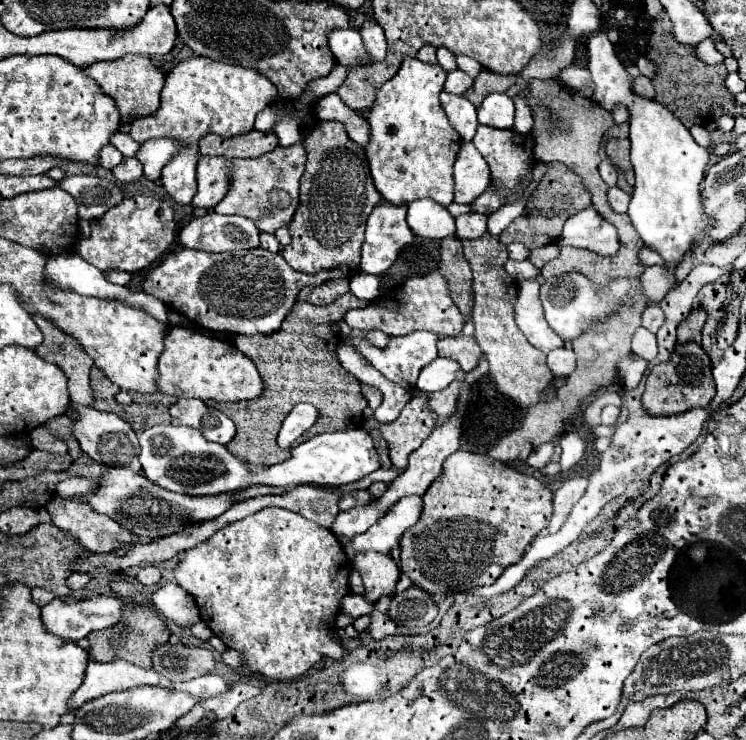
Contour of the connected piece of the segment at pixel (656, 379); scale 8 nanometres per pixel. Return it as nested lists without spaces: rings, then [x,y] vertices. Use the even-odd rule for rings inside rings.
[[[698,342],[678,344],[670,360],[660,362],[652,368],[646,380],[646,392],[642,404],[650,414],[678,414],[690,408],[704,408],[714,398],[712,362]]]

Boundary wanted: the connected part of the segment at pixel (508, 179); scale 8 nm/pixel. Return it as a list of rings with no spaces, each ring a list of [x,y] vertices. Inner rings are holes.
[[[480,124],[472,142],[478,148],[478,152],[484,156],[484,160],[488,162],[490,176],[492,176],[492,184],[488,186],[488,190],[484,190],[474,200],[474,210],[482,214],[492,214],[506,204],[506,198],[510,198],[512,192],[520,186],[520,180],[526,176],[530,166],[536,164],[534,140],[530,134],[514,134],[514,130],[500,130],[500,128],[490,128]]]

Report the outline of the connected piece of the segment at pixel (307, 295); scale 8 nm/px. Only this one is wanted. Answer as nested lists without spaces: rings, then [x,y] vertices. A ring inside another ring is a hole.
[[[332,280],[328,284],[322,284],[322,286],[316,286],[316,288],[302,288],[300,294],[298,294],[298,300],[306,300],[310,304],[332,304],[336,302],[338,296],[350,292],[348,288],[348,280]]]

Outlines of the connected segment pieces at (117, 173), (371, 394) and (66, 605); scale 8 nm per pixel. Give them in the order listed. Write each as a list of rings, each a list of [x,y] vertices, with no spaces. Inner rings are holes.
[[[122,158],[122,162],[112,170],[116,182],[128,184],[142,176],[142,164],[138,158]]]
[[[362,384],[362,394],[364,394],[364,398],[368,400],[368,406],[380,406],[380,402],[382,402],[382,392],[376,390],[374,386]]]
[[[104,594],[88,596],[88,598],[82,598],[82,600],[54,598],[52,602],[48,602],[42,608],[42,622],[44,622],[48,632],[52,632],[60,638],[80,640],[80,638],[86,638],[94,630],[104,630],[104,628],[110,628],[110,626],[118,624],[120,618],[122,618],[122,612],[124,612],[120,606],[122,606],[120,600],[116,602],[114,596],[104,596]]]

